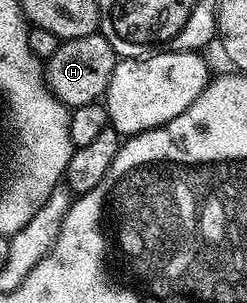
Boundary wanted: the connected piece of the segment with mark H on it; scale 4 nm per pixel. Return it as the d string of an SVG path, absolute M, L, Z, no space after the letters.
M102 34L66 39L46 60L44 78L52 95L65 107L71 109L78 105L97 102L107 92L117 62L116 50Z

